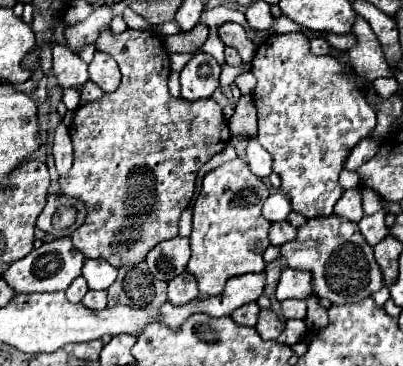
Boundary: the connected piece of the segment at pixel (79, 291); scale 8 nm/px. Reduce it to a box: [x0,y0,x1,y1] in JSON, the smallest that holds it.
[66,277,88,303]

